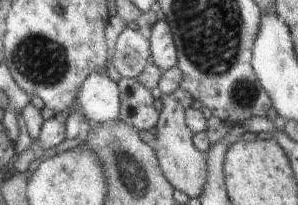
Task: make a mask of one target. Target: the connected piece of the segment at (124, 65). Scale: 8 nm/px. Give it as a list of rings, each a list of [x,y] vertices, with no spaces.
[[[125,28],[112,49],[110,61],[122,78],[137,78],[150,56],[150,41],[139,30]]]

